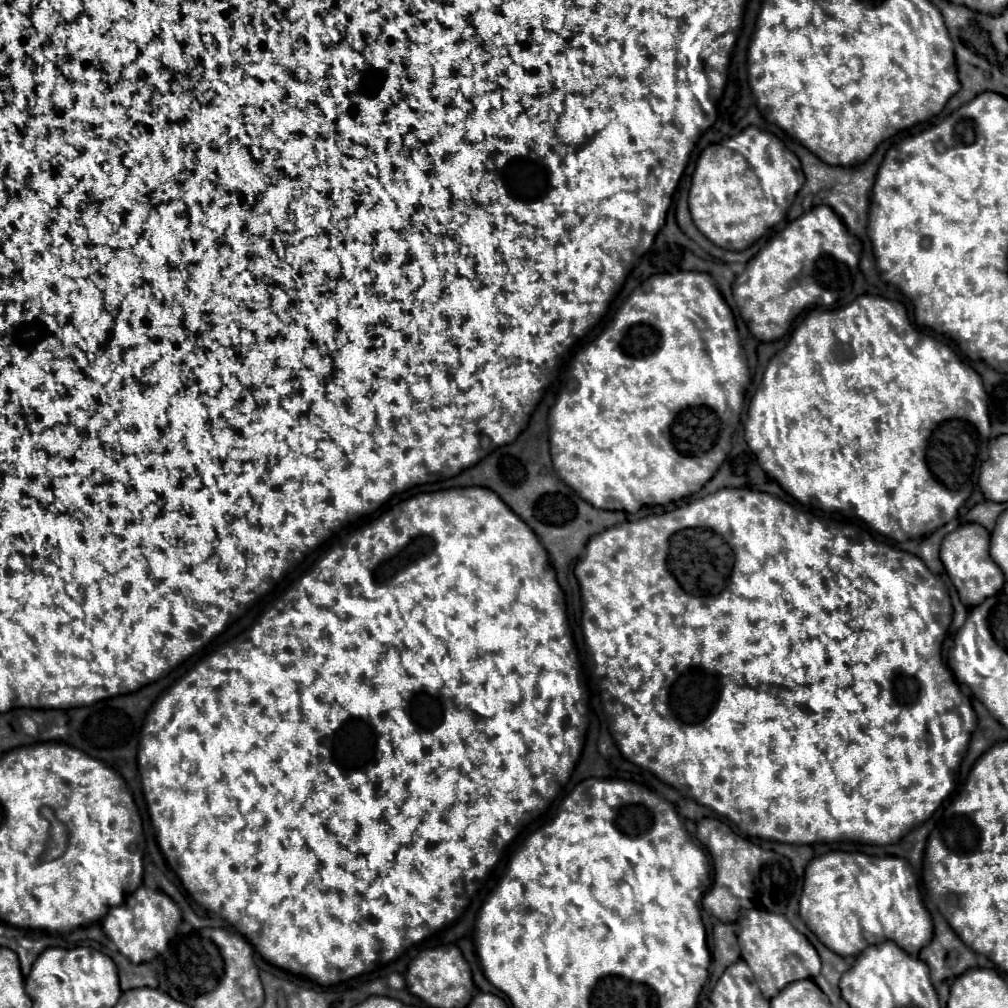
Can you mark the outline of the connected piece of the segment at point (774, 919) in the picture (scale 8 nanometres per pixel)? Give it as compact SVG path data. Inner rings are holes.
M764 909L742 910L738 920L738 944L742 950L742 960L750 966L760 992L764 998L774 998L786 984L814 978L820 974L820 958L814 946L800 934L782 914L772 914Z

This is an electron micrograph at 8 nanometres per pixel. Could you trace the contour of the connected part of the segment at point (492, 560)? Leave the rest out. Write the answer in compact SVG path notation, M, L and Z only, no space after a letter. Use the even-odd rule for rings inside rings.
M482 486L472 488L450 488L450 490L438 490L430 494L418 494L414 498L402 500L382 512L376 520L372 520L360 532L354 534L354 538L346 544L334 546L308 574L304 574L280 600L278 600L278 614L270 618L268 622L260 622L254 626L246 638L236 640L214 654L210 654L206 660L202 660L190 674L186 674L176 686L172 686L162 698L156 700L156 704L150 708L146 716L146 728L142 728L142 748L138 752L138 770L142 778L142 792L148 804L150 820L156 830L158 846L166 858L169 867L176 873L182 886L187 893L208 912L214 912L222 916L226 922L238 928L238 932L256 948L256 952L268 960L270 964L288 970L292 974L306 976L314 980L320 986L334 986L340 982L346 982L350 978L356 978L368 970L374 970L378 964L388 964L394 958L398 958L406 948L420 944L424 938L436 934L436 930L452 924L464 908L468 906L472 894L478 888L480 878L484 878L500 860L506 846L514 840L514 836L520 832L522 822L534 819L542 810L546 812L549 804L556 798L559 786L566 784L574 770L583 748L584 731L576 729L588 726L588 708L576 708L579 701L589 700L585 684L581 684L581 671L572 636L568 632L566 624L566 607L564 594L558 584L558 572L555 572L548 552L536 538L536 534L528 528L526 522L522 522L492 490ZM218 812L226 812L230 820L222 820Z

